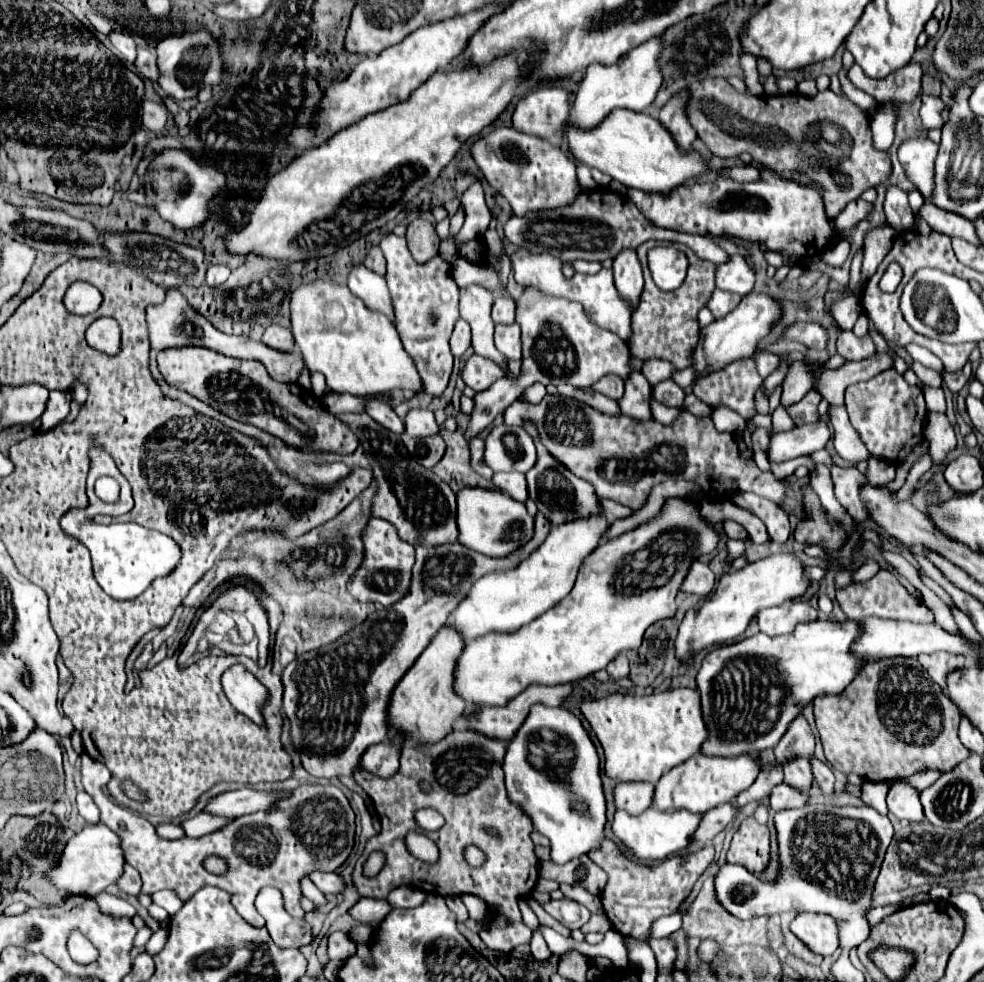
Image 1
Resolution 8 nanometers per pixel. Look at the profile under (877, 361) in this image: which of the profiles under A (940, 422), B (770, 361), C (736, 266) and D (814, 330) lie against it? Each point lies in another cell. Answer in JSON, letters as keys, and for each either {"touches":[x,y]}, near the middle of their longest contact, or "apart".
{"A":"apart","B":"apart","C":"apart","D":"apart"}

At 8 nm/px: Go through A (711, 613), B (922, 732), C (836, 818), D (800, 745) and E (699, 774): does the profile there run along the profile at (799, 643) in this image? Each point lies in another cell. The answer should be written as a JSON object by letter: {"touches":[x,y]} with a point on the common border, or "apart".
{"A":{"touches":[721,643]},"B":{"touches":[845,687]},"C":"apart","D":{"touches":[786,731]},"E":{"touches":[727,757]}}

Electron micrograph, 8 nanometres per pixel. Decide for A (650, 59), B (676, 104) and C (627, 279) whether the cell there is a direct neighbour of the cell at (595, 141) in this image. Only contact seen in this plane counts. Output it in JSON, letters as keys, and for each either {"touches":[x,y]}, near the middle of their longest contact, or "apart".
{"A":{"touches":[605,117]},"B":{"touches":[670,135]},"C":"apart"}

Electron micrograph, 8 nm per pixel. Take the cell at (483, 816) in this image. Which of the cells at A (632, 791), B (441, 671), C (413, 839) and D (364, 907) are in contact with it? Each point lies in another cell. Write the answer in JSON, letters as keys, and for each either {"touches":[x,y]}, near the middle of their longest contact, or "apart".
{"A":"apart","B":{"touches":[429,743]},"C":{"touches":[417,856]},"D":{"touches":[374,897]}}

